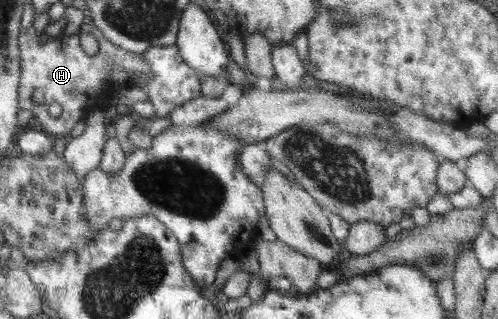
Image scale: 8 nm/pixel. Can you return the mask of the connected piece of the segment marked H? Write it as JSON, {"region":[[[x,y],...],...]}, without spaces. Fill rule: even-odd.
{"region":[[[83,23],[78,33],[59,36],[48,36],[43,43],[40,42],[39,33],[34,26],[20,31],[19,44],[22,59],[19,100],[22,109],[32,111],[36,116],[36,127],[54,137],[68,137],[70,131],[80,119],[85,119],[88,113],[96,108],[109,109],[109,104],[102,99],[107,99],[114,88],[111,85],[112,66],[117,63],[128,73],[128,79],[121,88],[130,88],[146,83],[146,78],[151,69],[149,63],[139,54],[123,50],[121,47],[110,43],[103,33],[93,23]],[[92,33],[99,43],[96,54],[88,56],[80,46],[80,35]],[[51,103],[58,103],[62,113],[58,117],[50,116],[48,107]]]}

